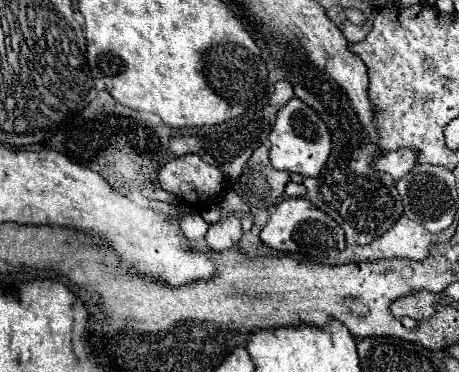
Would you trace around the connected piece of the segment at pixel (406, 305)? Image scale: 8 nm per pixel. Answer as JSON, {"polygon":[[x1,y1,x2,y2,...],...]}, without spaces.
{"polygon":[[418,292,412,298,402,298,398,302,392,304,394,316,402,318,402,316,410,316,410,318,430,318,434,314,434,302,436,296,432,292]]}

